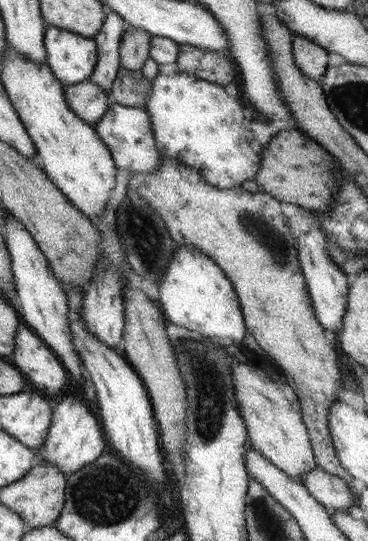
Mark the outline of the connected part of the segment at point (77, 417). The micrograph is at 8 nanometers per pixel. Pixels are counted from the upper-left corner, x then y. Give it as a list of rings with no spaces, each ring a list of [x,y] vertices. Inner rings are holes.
[[[67,396],[63,398],[63,402],[55,404],[53,409],[53,424],[50,426],[49,438],[39,448],[42,460],[40,463],[43,463],[43,460],[50,462],[58,466],[59,470],[65,471],[65,475],[69,475],[82,469],[85,464],[97,460],[107,448],[106,438],[101,436],[101,426],[97,422],[97,416],[93,416],[89,406],[79,396]]]

